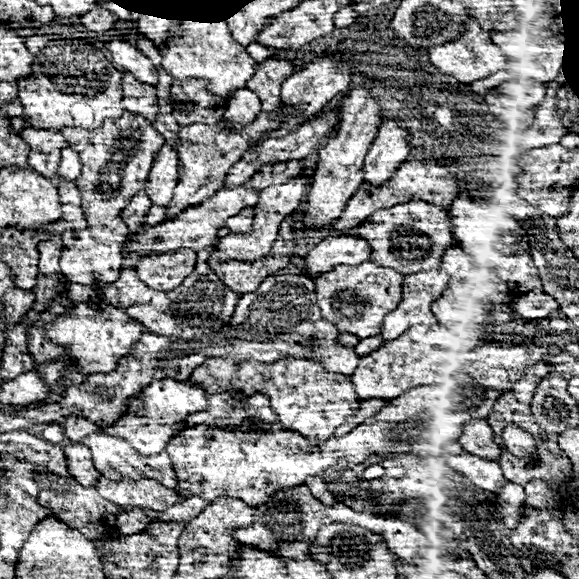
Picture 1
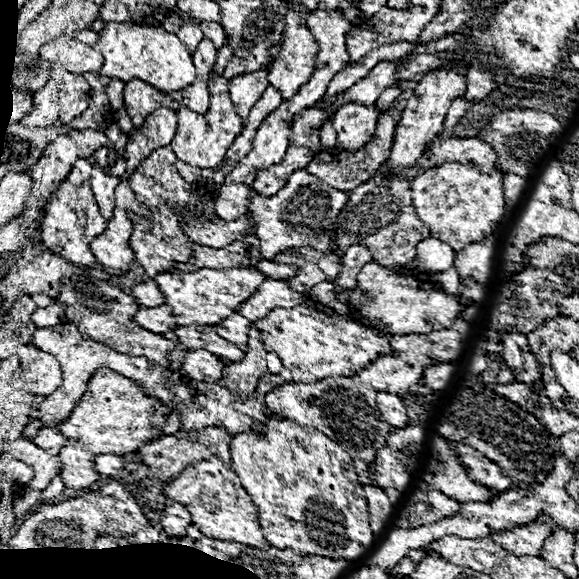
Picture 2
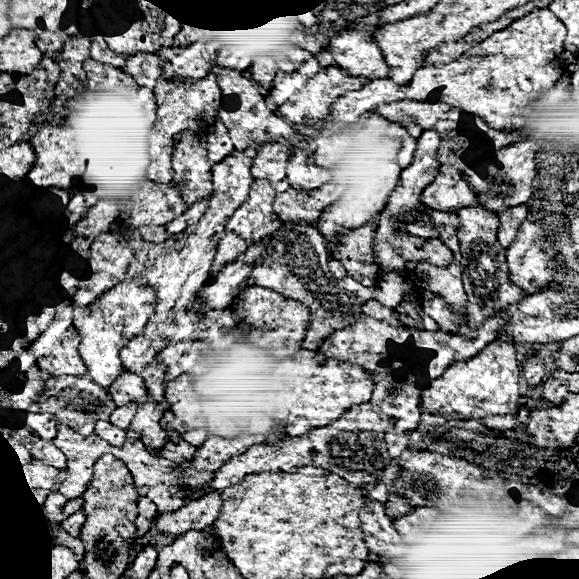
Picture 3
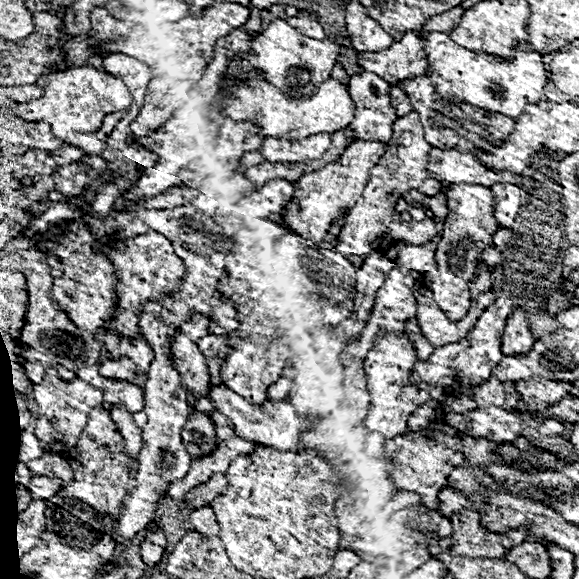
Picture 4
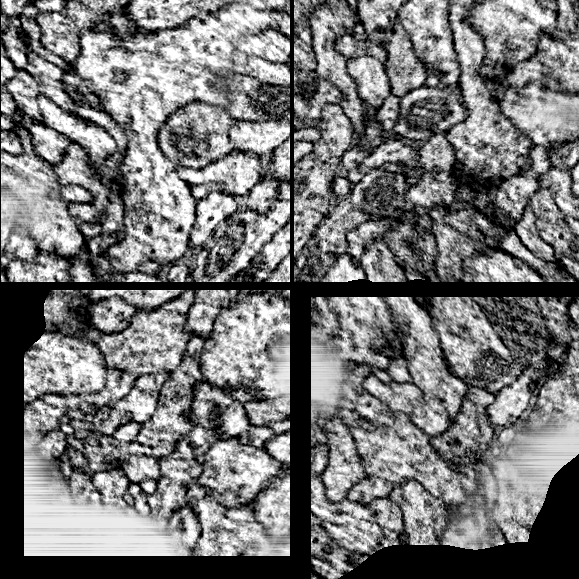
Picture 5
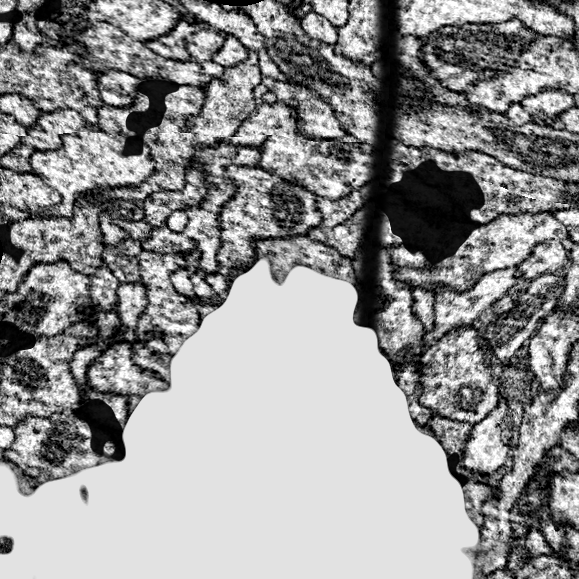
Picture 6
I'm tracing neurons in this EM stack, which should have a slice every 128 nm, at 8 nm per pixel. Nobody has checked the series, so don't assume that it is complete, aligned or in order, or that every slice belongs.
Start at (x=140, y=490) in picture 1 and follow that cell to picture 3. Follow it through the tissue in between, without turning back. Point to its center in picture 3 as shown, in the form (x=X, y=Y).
(x=185, y=405)

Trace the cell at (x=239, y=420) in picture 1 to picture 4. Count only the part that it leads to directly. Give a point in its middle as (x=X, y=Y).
(x=214, y=347)

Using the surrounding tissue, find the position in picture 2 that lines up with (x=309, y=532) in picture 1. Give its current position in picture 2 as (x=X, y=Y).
(x=372, y=436)

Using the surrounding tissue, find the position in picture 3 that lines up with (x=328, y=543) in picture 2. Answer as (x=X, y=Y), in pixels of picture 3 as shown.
(x=323, y=569)

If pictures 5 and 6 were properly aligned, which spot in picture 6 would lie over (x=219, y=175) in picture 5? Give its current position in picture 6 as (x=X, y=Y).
(x=543, y=227)

